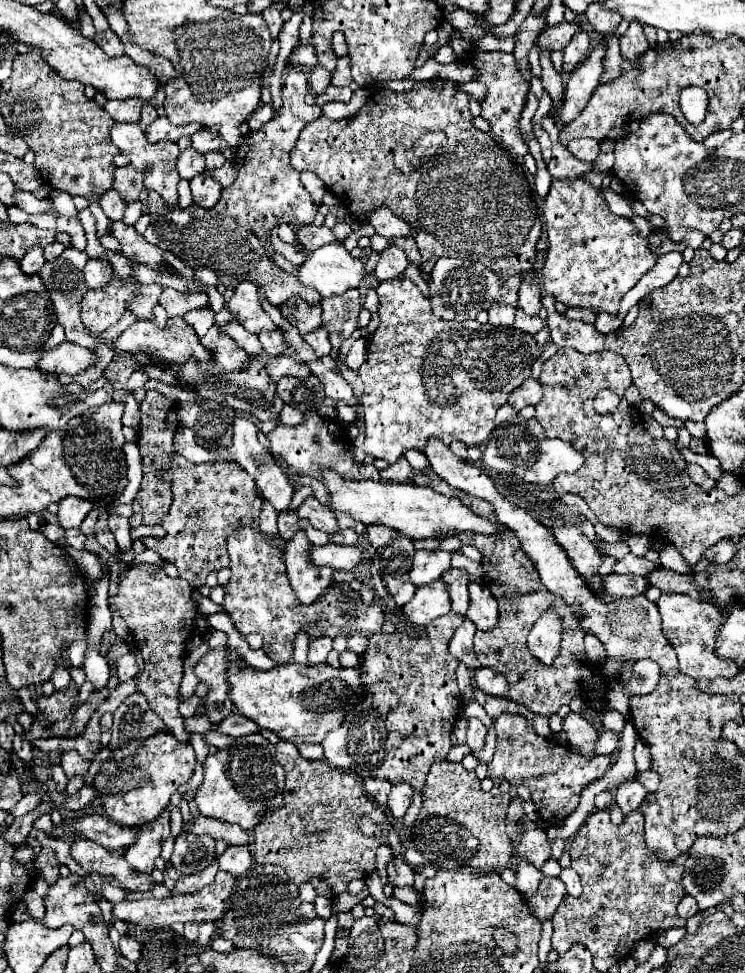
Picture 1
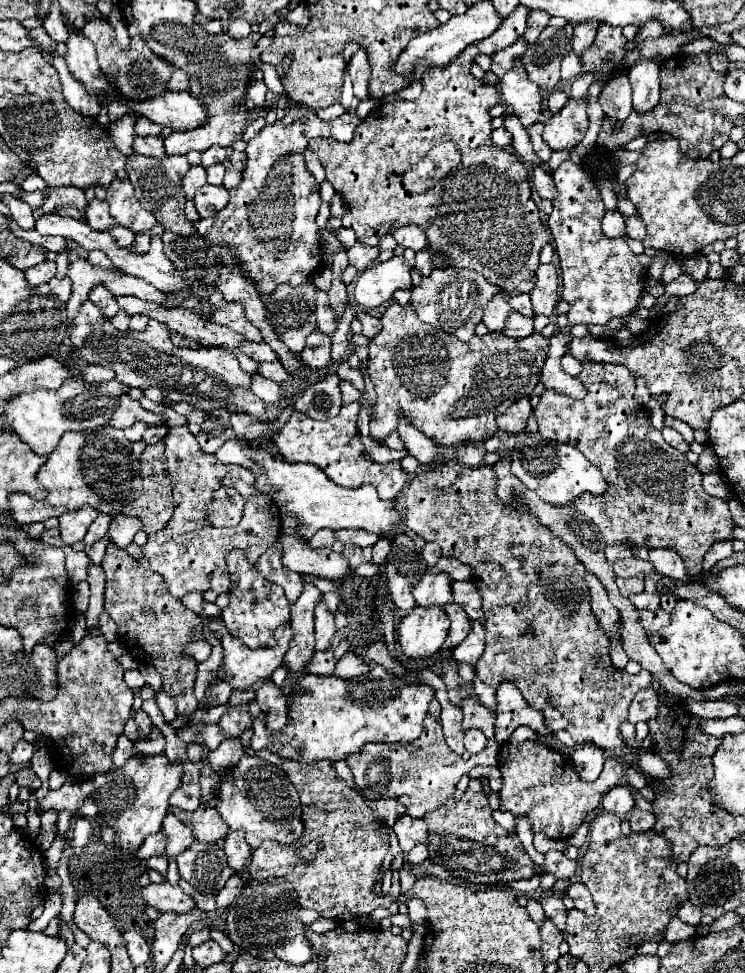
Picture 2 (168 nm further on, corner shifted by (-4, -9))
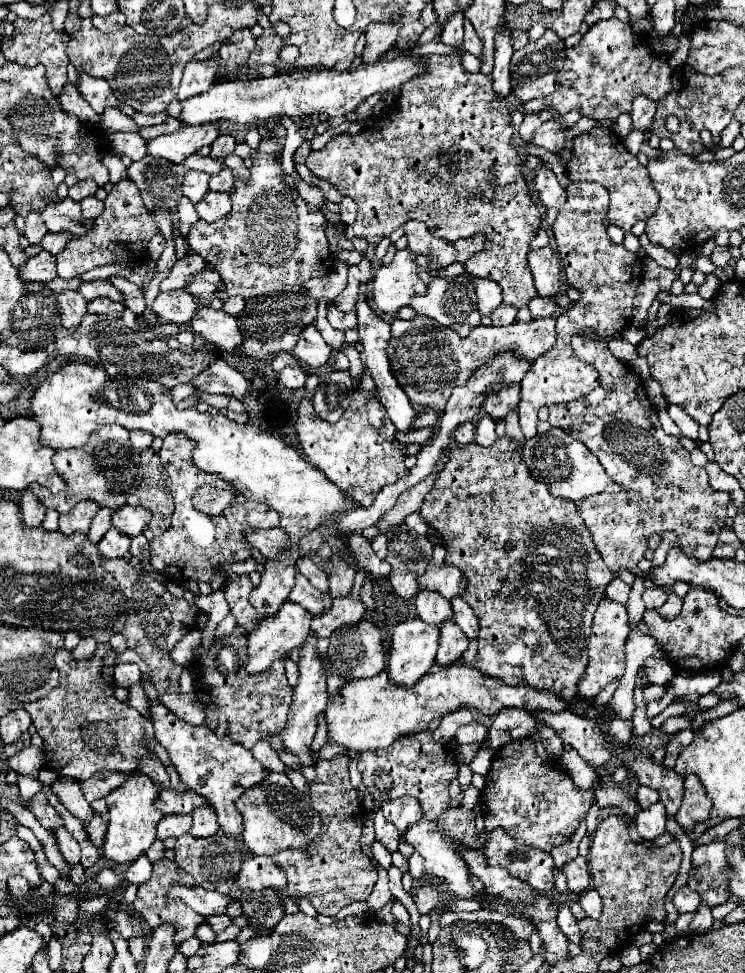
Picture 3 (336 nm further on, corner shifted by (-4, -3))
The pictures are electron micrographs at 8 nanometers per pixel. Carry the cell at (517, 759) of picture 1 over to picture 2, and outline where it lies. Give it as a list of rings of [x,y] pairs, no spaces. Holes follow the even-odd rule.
[[[526,740],[524,744],[502,744],[498,754],[498,768],[504,780],[498,792],[500,810],[508,810],[512,814],[526,814],[532,822],[534,832],[542,832],[548,838],[556,840],[572,836],[582,824],[584,814],[596,810],[604,794],[624,780],[622,762],[614,756],[608,756],[600,778],[594,782],[584,782],[574,770],[570,756],[546,748],[534,740]]]

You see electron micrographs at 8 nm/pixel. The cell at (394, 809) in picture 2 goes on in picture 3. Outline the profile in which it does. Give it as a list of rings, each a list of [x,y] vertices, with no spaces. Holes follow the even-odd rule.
[[[404,796],[392,802],[382,802],[382,812],[384,812],[384,818],[390,824],[394,824],[400,832],[408,830],[412,824],[424,818],[424,810],[420,802],[416,802],[416,798],[412,796]]]

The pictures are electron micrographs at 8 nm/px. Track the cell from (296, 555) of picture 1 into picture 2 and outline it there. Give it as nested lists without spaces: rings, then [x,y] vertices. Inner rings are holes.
[[[304,582],[302,594],[290,604],[290,626],[294,636],[284,658],[290,672],[300,672],[314,656],[314,608],[322,596],[324,594],[312,582]]]

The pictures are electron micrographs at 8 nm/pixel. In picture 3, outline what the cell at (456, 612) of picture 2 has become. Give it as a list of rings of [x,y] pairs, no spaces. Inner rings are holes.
[[[444,622],[444,628],[440,628],[440,642],[438,642],[438,656],[436,664],[446,666],[462,658],[462,654],[468,650],[468,638],[464,632],[456,626],[456,622]]]

